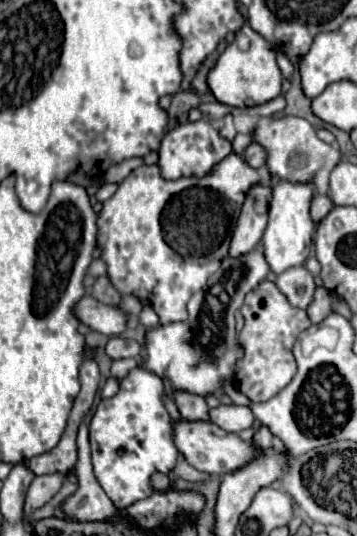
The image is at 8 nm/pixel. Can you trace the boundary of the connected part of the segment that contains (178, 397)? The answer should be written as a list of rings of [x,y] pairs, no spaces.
[[[175,390],[173,400],[185,420],[209,420],[209,406],[203,396]]]

